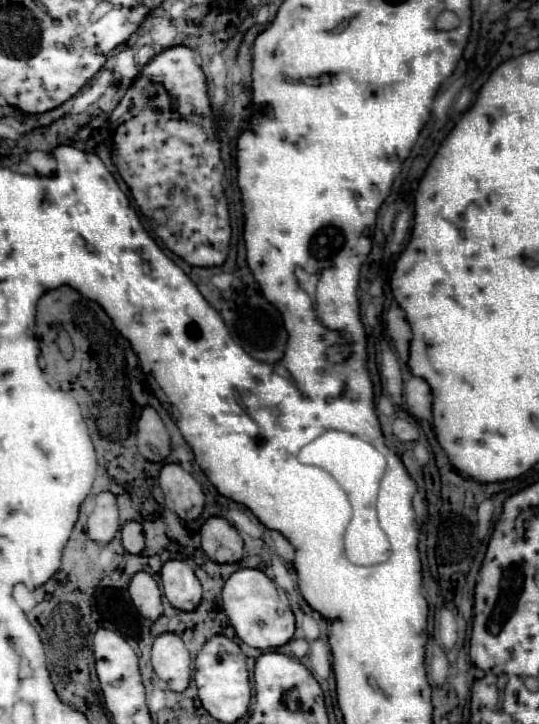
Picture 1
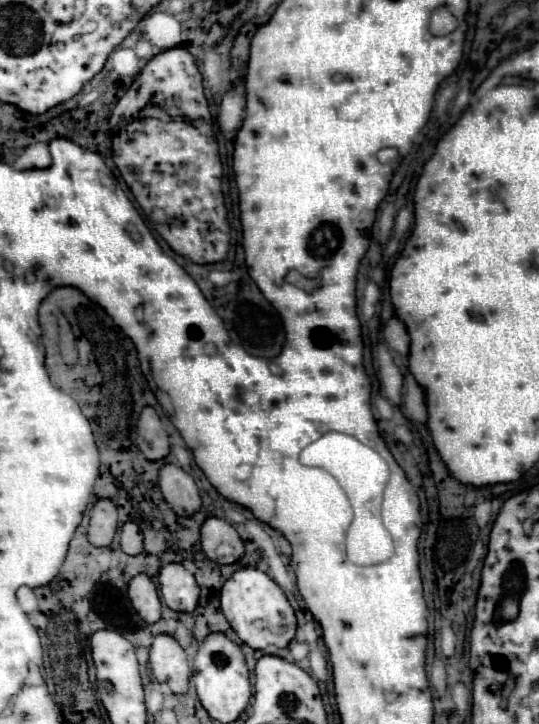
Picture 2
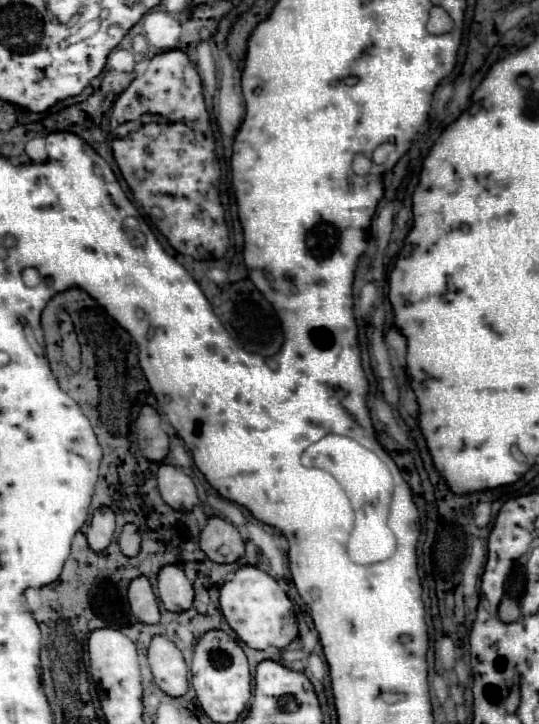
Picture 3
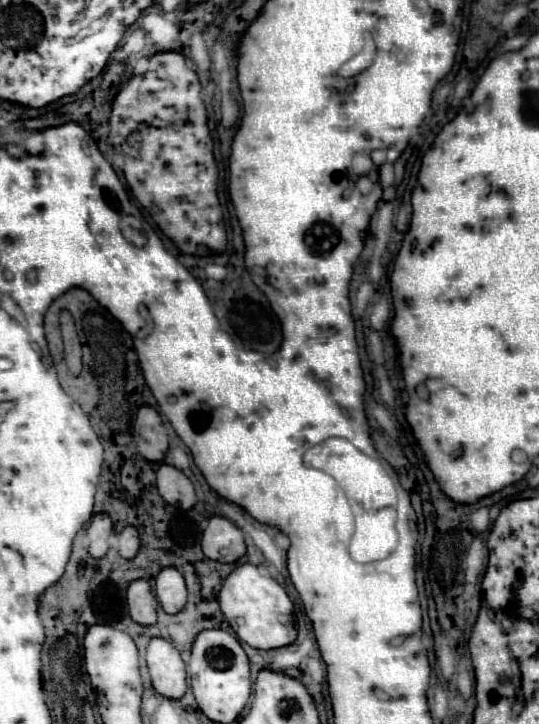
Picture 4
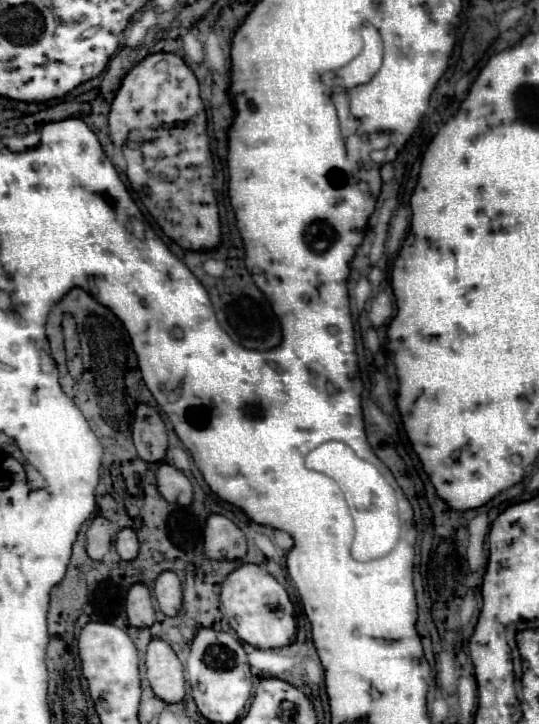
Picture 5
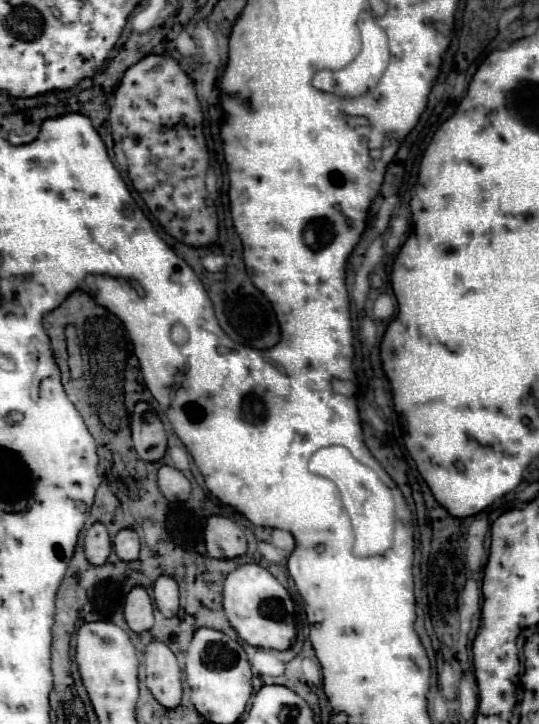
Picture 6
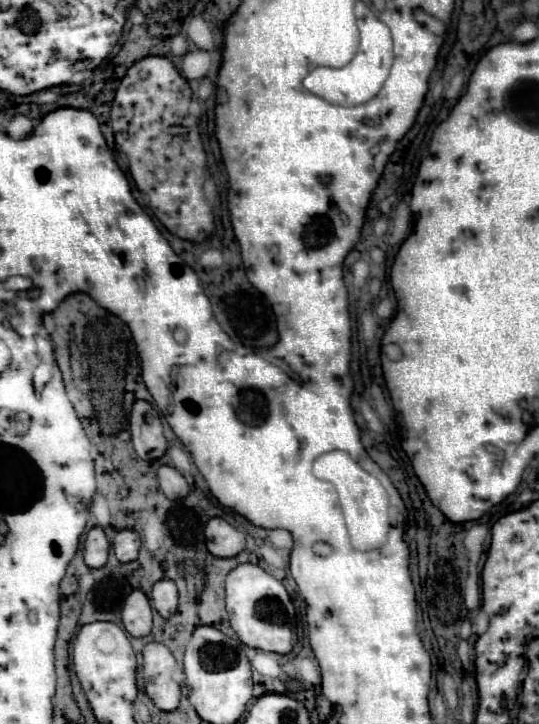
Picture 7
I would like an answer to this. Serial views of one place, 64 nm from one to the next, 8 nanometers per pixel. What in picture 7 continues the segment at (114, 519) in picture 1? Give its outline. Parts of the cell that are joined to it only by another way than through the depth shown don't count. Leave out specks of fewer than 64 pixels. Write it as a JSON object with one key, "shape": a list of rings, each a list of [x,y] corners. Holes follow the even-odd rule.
{"shape":[[[98,526],[92,528],[86,534],[86,542],[84,542],[84,562],[90,568],[100,568],[106,564],[108,552],[110,552],[110,542],[108,542],[104,530]]]}

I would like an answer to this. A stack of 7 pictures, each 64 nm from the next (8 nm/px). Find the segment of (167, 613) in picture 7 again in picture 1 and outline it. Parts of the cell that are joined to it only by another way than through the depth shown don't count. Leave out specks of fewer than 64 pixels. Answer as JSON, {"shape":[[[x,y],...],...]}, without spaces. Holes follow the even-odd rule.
{"shape":[[[168,560],[160,572],[164,594],[178,610],[194,610],[202,600],[202,586],[192,568],[182,560]]]}

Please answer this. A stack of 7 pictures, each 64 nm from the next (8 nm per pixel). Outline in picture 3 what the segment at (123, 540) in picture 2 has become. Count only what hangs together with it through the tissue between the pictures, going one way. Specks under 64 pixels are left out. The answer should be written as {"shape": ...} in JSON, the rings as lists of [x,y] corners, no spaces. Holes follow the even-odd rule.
{"shape":[[[126,524],[122,528],[122,534],[118,536],[118,544],[120,544],[120,550],[126,554],[126,556],[136,556],[140,552],[140,532],[134,524]]]}

